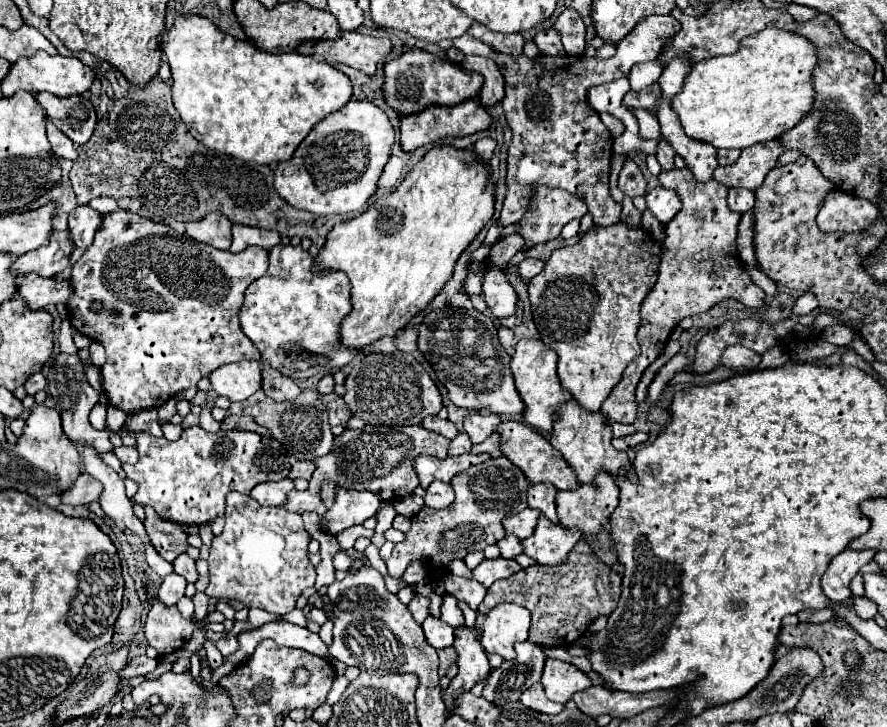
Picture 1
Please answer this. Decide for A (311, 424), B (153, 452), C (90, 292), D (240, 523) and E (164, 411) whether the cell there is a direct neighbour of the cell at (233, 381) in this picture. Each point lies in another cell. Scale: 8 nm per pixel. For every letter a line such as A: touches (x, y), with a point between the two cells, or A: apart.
A: touches (238, 401)
B: apart
C: touches (232, 362)
D: apart
E: apart

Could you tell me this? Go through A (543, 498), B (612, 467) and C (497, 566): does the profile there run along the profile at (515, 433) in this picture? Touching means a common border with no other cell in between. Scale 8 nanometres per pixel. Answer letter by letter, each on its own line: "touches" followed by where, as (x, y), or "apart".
A: touches (546, 481)
B: touches (564, 459)
C: apart

